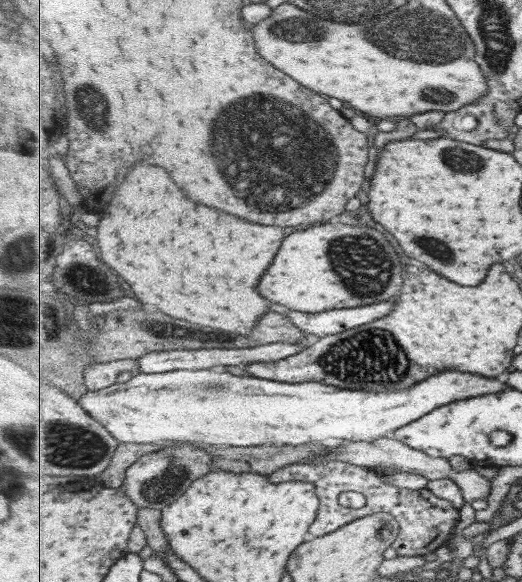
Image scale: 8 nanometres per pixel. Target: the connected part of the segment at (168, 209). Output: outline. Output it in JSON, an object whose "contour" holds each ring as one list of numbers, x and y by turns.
{"contour":[[137,162,133,172,129,172,129,180,117,188,113,204,109,204,105,210,99,230,99,248,103,260,131,284,143,302,157,306,161,312,173,318,239,336,249,336,261,316,271,310,269,302,257,292,255,286,271,266,273,256,283,244,283,238,283,228,251,224,233,214,209,206,199,206,185,196,185,192,171,180,167,170,147,162]]}

